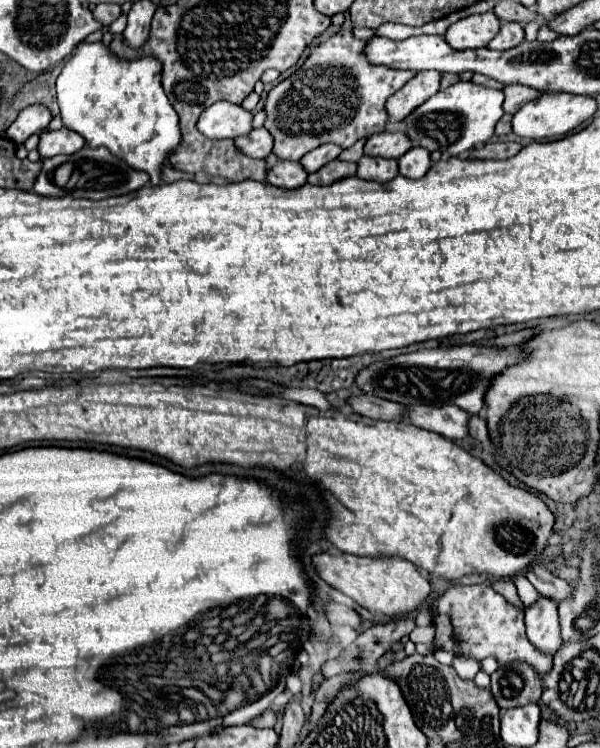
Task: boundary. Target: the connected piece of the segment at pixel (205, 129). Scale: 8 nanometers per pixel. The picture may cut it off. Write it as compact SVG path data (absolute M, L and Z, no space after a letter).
M218 101L200 115L196 127L208 139L234 139L252 131L252 113L240 105Z

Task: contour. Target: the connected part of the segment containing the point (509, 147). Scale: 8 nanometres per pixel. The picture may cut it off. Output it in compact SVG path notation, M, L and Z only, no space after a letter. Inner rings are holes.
M496 141L496 143L486 143L482 147L472 149L470 157L472 159L508 159L508 157L514 157L520 149L522 149L520 143Z

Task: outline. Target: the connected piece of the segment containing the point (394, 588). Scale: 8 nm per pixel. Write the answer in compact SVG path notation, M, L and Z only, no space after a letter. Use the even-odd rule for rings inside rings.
M318 553L312 555L312 565L330 587L352 597L370 613L384 615L388 619L416 611L430 597L430 581L424 579L410 561L400 557L356 557L348 553Z

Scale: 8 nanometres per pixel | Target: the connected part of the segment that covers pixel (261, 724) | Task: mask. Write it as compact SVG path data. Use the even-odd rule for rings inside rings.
M266 711L266 713L262 713L260 717L252 719L248 725L254 725L254 727L258 727L258 729L264 729L264 727L274 727L274 725L276 725L276 715L274 715L272 711Z

